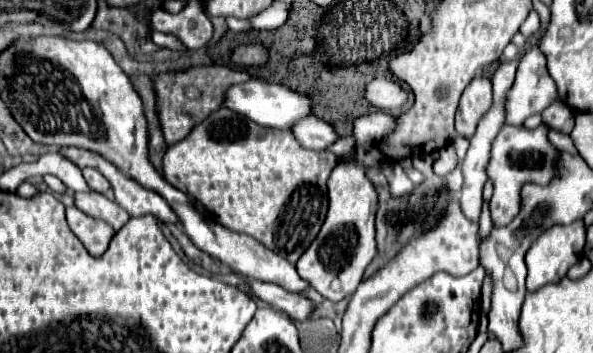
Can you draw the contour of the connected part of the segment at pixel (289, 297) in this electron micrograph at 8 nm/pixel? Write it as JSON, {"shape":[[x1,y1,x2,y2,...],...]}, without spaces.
{"shape":[[249,279,249,285,251,285,251,291,253,291,253,295,257,299,263,299,271,307,287,313,293,321,305,321,305,319,309,319,313,315,315,307,317,307,315,301,307,299,305,295,297,295,297,293,285,291,279,285,273,285,273,283]]}

